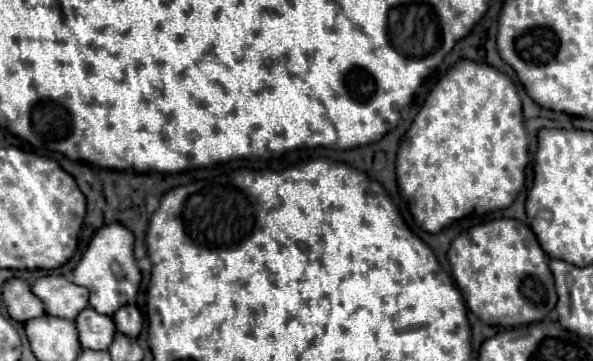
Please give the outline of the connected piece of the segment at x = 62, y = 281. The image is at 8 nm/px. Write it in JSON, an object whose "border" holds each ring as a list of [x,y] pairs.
{"border":[[[42,276],[34,282],[32,290],[38,298],[42,298],[50,316],[74,320],[88,306],[88,290],[68,282],[64,276]]]}

